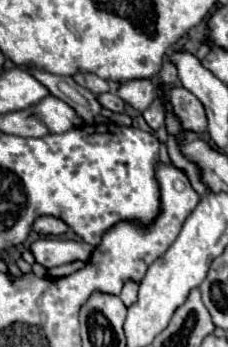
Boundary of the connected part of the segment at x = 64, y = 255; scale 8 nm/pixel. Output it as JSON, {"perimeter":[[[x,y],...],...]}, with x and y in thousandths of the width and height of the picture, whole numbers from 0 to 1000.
{"perimeter":[[[202,683],[202,689],[167,689],[132,706],[149,741],[167,758],[184,758],[193,769],[254,769],[307,752],[386,752],[412,712],[360,695],[298,695],[298,689],[237,689],[237,683]]]}

